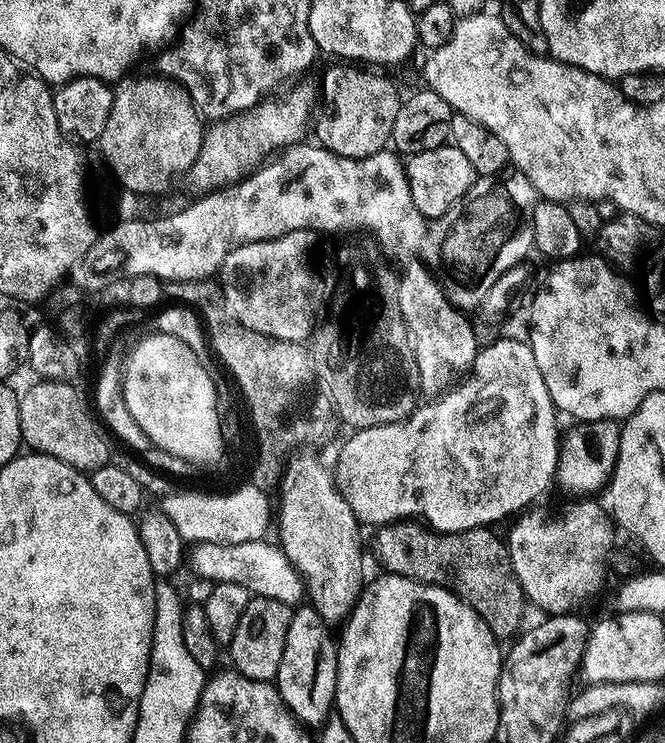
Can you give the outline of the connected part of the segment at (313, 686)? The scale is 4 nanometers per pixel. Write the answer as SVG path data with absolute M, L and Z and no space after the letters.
M300 606L295 609L290 618L290 630L286 630L286 650L282 650L282 662L278 666L278 674L275 678L276 689L280 692L280 697L284 700L284 705L292 711L292 715L305 726L319 726L324 723L324 719L328 717L328 713L333 709L336 703L336 679L338 678L338 658L336 657L337 641L330 633L329 625L324 623L320 615L312 609L311 606Z

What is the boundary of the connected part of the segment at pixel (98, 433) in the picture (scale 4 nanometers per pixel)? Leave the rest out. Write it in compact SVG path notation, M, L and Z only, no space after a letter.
M40 380L32 382L28 389L19 393L20 409L18 418L21 419L21 438L33 452L41 452L50 458L58 458L58 462L66 462L66 466L74 466L81 472L88 474L92 469L100 468L109 463L110 447L109 437L102 427L101 421L94 415L93 409L84 401L84 396L72 382L54 382L53 380Z

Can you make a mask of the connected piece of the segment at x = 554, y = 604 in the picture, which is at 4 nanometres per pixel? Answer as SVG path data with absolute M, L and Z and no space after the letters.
M584 498L564 512L561 520L546 520L536 512L529 511L515 521L516 525L506 535L508 553L514 574L522 586L527 603L541 608L548 616L567 616L581 611L583 604L588 604L604 588L610 577L609 560L617 547L617 525L608 515L603 503L596 504L592 498Z

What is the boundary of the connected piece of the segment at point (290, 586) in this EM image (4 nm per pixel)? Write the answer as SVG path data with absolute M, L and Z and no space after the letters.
M267 539L254 542L240 542L237 545L224 545L218 542L204 541L193 543L190 548L190 556L192 552L192 568L202 579L208 580L207 582L215 582L218 584L234 582L234 586L246 586L246 590L252 596L274 598L278 602L289 606L299 605L306 596L304 581L301 580L300 573L297 572L295 566L286 558L286 554L279 543L268 543L269 541Z

